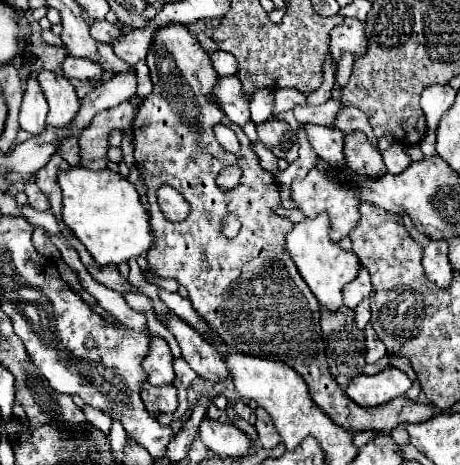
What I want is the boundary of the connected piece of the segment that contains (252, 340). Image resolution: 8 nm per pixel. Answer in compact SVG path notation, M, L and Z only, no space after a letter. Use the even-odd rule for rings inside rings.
M169 24L167 28L161 28L147 54L147 66L151 70L151 82L153 92L143 98L143 102L137 106L137 116L133 120L133 146L135 146L135 164L143 174L145 186L147 186L147 200L149 200L149 212L151 212L151 228L157 238L157 244L153 250L147 252L147 260L153 272L157 272L161 278L175 278L181 286L189 290L189 300L195 308L195 312L209 324L211 330L215 330L223 342L233 346L237 352L263 356L269 360L279 360L287 366L291 366L295 372L303 376L303 380L309 386L311 400L341 428L349 432L359 430L381 430L389 432L405 422L423 422L433 416L433 408L423 402L413 402L405 396L391 400L389 404L373 406L373 408L361 408L359 404L353 404L349 396L341 390L341 386L335 382L335 378L329 372L327 358L325 358L325 346L321 338L319 328L319 302L297 272L297 266L293 264L289 252L285 252L285 236L291 232L293 222L289 218L283 218L275 212L277 206L281 206L279 198L279 184L275 182L275 176L261 168L257 154L253 152L251 140L245 136L245 132L233 124L231 120L225 120L225 112L217 108L217 104L209 104L209 92L213 92L213 84L217 84L219 74L215 72L209 54L197 44L197 38L179 24ZM217 124L229 126L241 144L241 160L237 160L233 154L225 152L219 142L215 140L213 128ZM227 166L239 166L241 168L241 180L231 190L221 190L217 186L217 176ZM169 184L173 186L191 206L191 212L181 222L169 222L157 202L157 190L159 186ZM227 214L235 214L241 222L241 230L235 238L225 238L223 234L223 220Z

